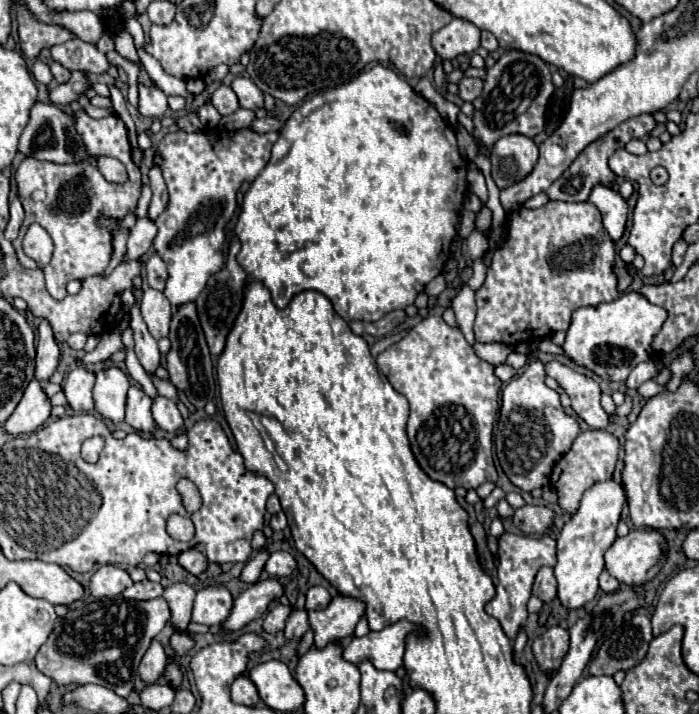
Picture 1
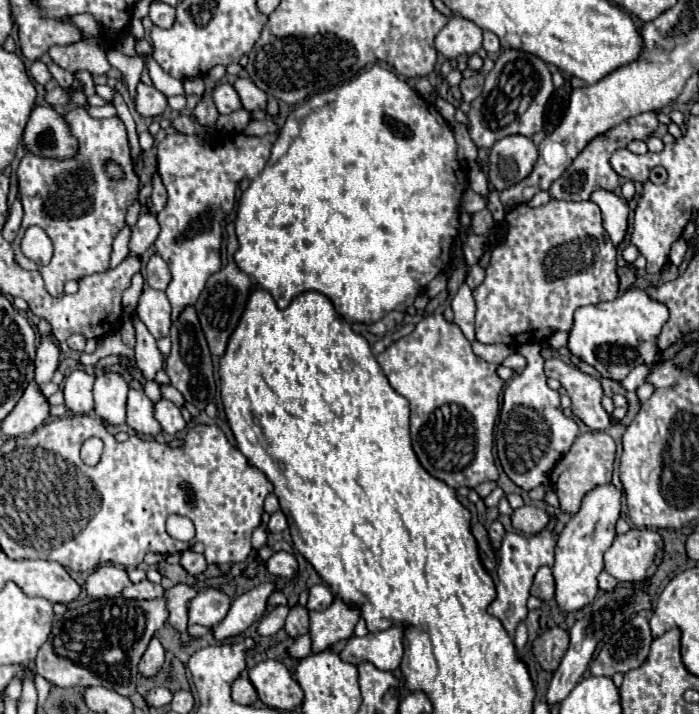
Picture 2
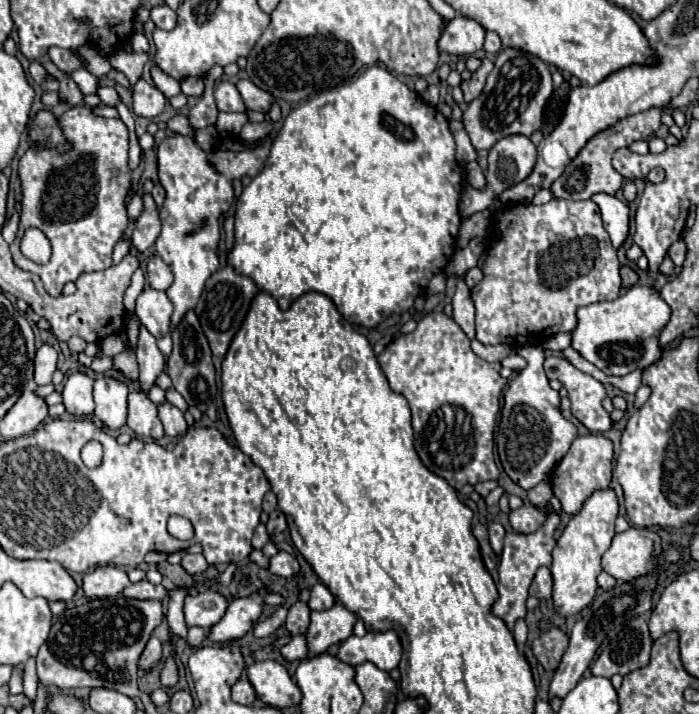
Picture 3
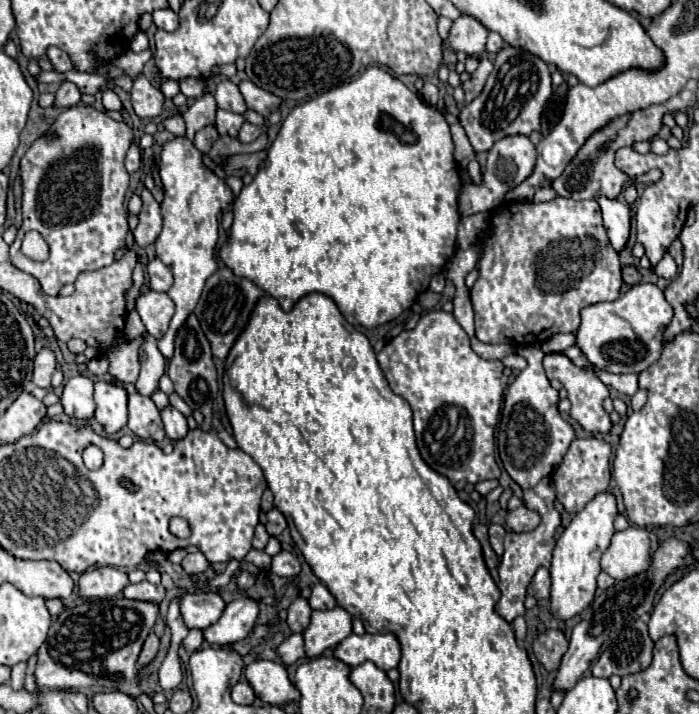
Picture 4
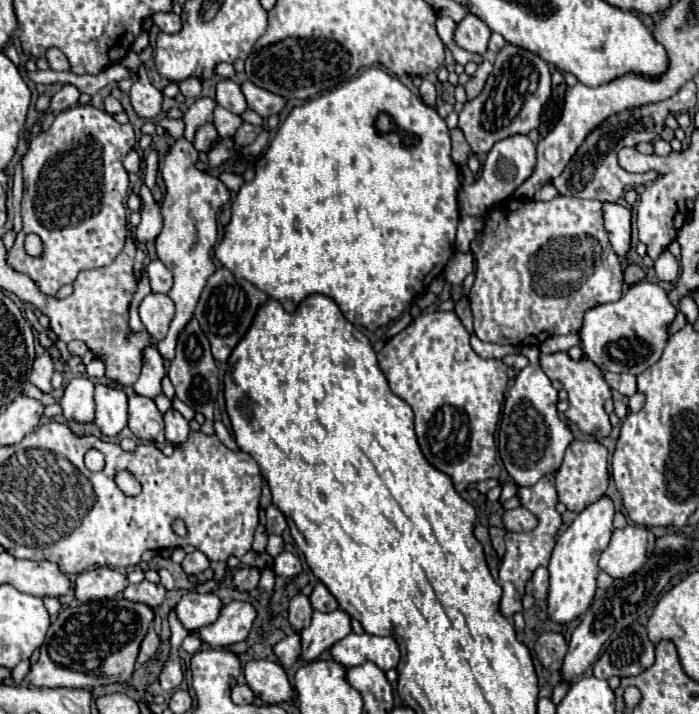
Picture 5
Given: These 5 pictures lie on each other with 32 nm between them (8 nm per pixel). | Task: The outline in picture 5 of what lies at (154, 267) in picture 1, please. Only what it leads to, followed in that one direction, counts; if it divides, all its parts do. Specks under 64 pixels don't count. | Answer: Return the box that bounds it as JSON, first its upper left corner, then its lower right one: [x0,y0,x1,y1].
[146,260,172,294]

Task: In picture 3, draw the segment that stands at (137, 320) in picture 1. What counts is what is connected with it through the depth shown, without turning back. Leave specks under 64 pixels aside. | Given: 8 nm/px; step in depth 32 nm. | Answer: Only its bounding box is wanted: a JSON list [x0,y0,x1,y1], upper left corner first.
[136,326,166,392]

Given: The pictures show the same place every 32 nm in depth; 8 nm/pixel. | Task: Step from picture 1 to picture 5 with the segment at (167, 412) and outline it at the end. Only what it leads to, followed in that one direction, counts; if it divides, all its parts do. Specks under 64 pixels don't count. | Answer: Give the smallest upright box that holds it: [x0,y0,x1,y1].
[164,408,190,446]

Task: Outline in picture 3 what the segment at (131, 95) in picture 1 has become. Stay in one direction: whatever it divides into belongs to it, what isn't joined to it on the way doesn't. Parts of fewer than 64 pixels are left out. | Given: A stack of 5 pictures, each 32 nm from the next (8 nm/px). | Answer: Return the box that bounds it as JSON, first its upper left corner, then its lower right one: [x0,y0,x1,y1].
[110,50,150,86]

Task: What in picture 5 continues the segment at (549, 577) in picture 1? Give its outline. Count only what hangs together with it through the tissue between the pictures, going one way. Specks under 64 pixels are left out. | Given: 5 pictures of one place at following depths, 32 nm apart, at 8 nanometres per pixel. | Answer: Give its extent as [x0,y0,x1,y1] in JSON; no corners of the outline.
[526,566,548,600]

